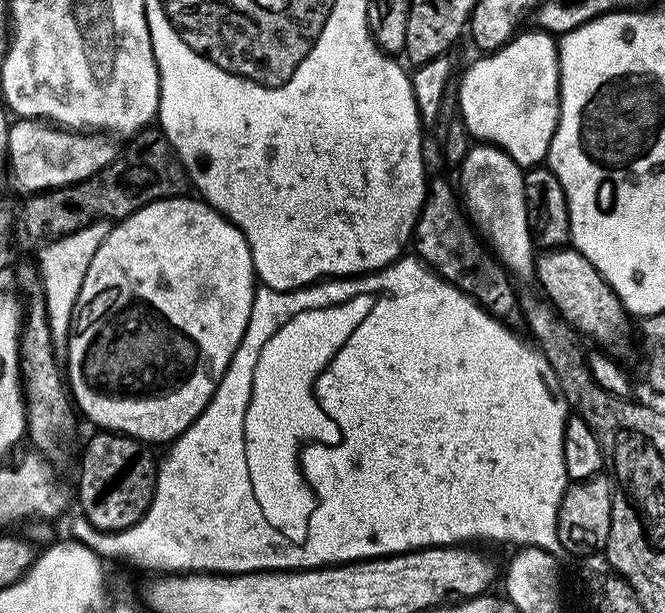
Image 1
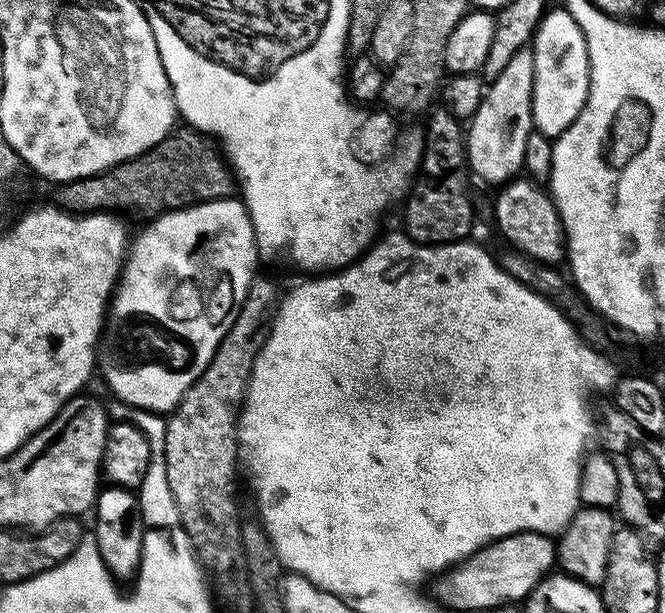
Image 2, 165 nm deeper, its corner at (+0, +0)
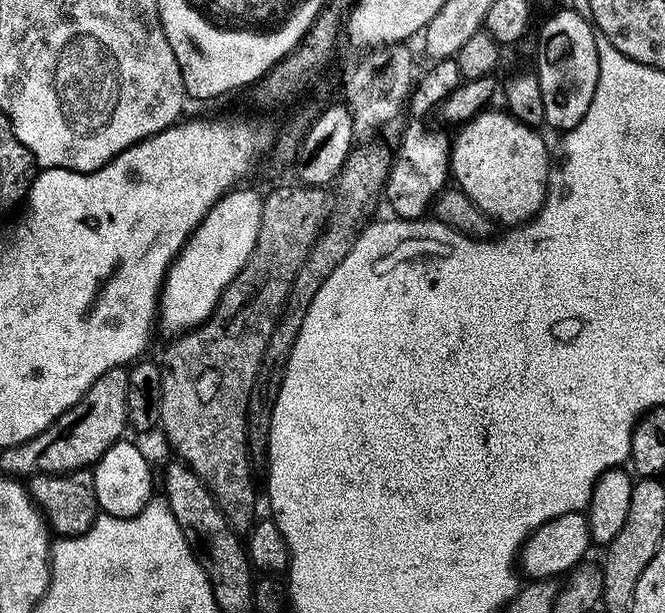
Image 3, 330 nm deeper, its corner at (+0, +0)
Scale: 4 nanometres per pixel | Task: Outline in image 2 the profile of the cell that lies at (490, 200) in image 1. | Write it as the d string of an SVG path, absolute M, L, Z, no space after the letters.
M525 46L518 50L518 54L514 54L514 58L510 58L510 62L502 70L502 74L498 74L498 78L494 78L487 85L486 91L481 98L481 104L477 108L477 112L470 119L470 123L466 128L466 143L468 146L468 163L467 167L472 168L472 172L476 176L481 176L488 184L496 184L500 186L509 178L517 175L516 171L524 168L524 159L522 154L526 151L526 138L534 130L532 123L532 86L534 82L534 58L532 57L531 47Z

